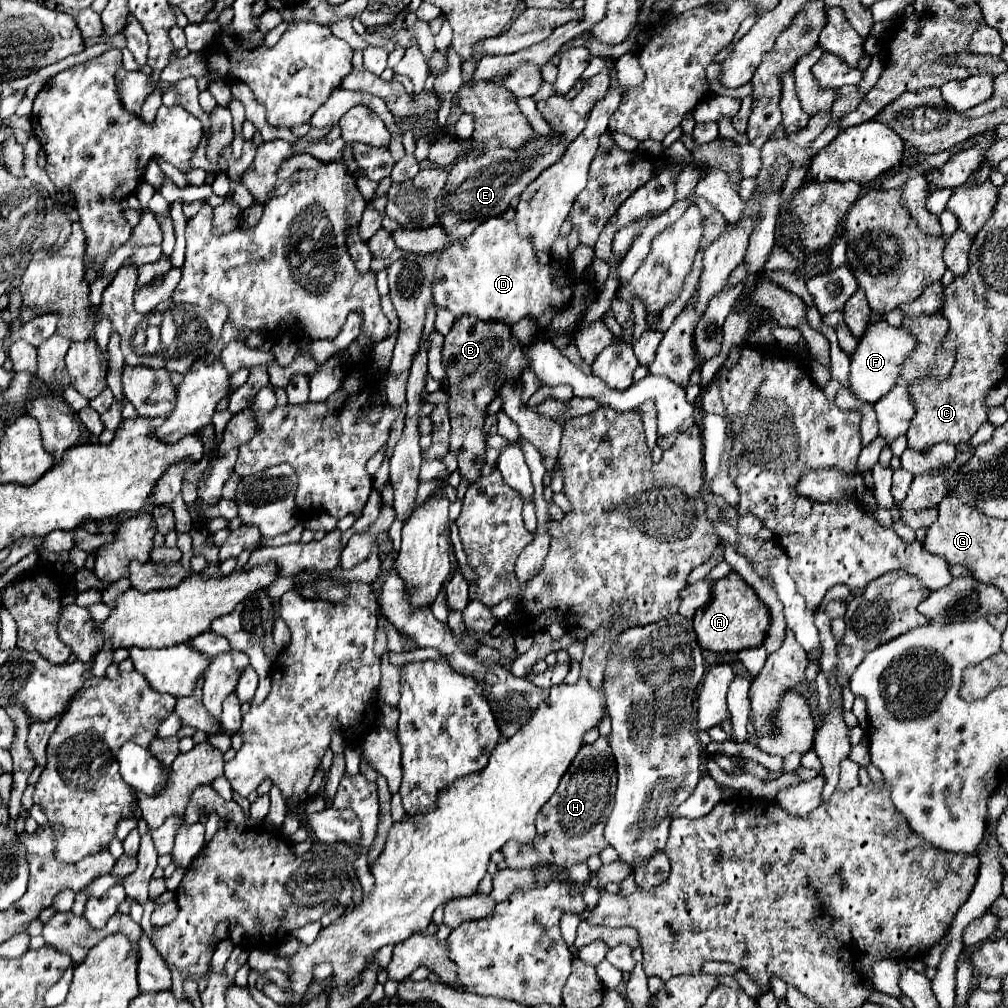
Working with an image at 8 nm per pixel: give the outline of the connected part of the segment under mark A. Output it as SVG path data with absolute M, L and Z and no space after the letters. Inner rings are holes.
M736 572L720 578L712 586L712 598L694 616L694 630L698 642L706 650L714 652L740 652L746 648L762 646L766 630L770 626L770 612L766 604L756 596L754 588Z

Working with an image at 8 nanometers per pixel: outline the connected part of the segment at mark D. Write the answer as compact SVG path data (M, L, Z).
M496 216L486 222L482 222L468 238L462 238L454 244L450 244L438 258L438 266L434 272L434 282L432 282L432 298L438 308L450 310L454 316L458 314L476 314L482 320L504 320L508 324L516 324L524 316L530 316L538 322L542 330L552 334L550 338L558 334L572 334L576 328L582 324L582 316L586 312L584 304L584 292L586 284L580 282L576 276L568 276L560 288L552 282L552 268L550 266L540 266L540 262L532 256L530 242L518 238L514 220L506 222L504 218Z

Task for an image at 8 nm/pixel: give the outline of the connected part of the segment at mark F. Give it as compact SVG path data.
M880 320L868 326L862 336L856 352L852 354L852 372L850 372L850 390L856 398L876 404L900 378L902 362L910 356L910 352L918 346L916 336L906 328L894 328L888 322Z

